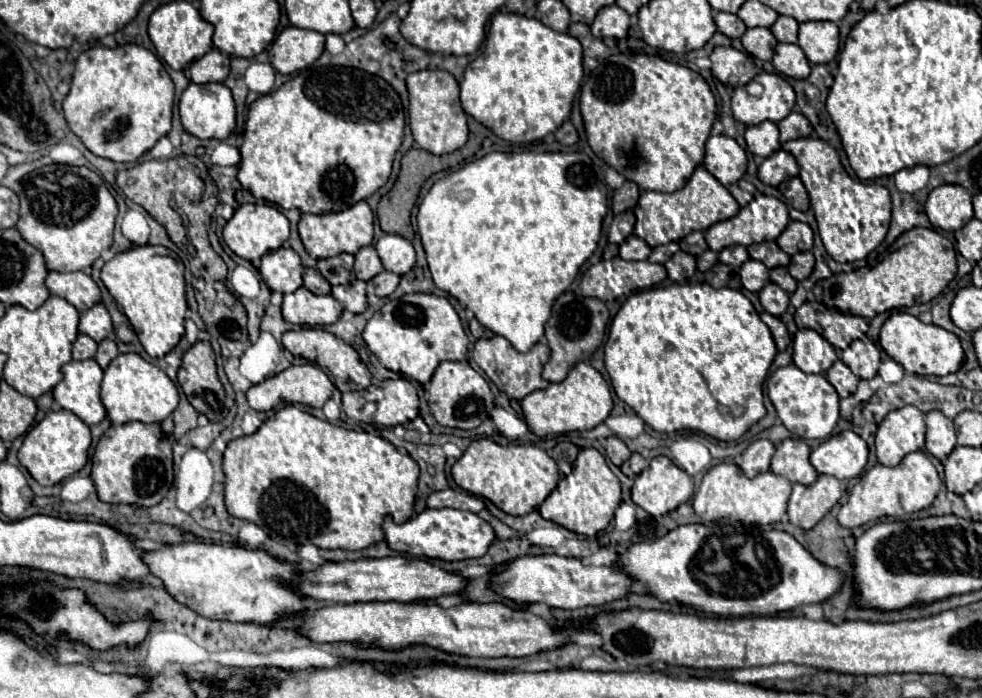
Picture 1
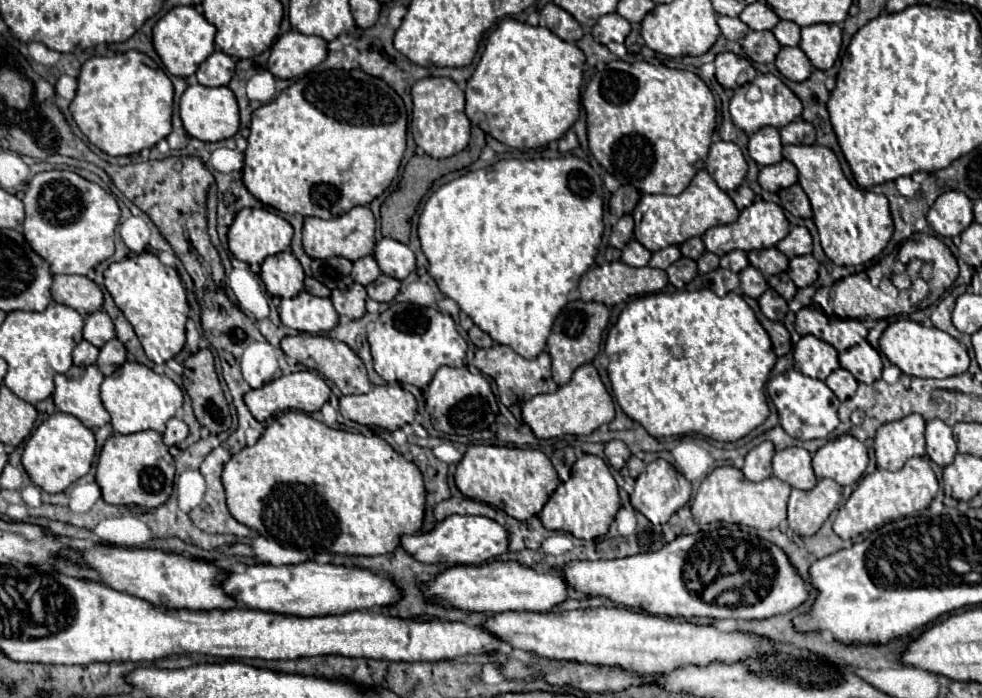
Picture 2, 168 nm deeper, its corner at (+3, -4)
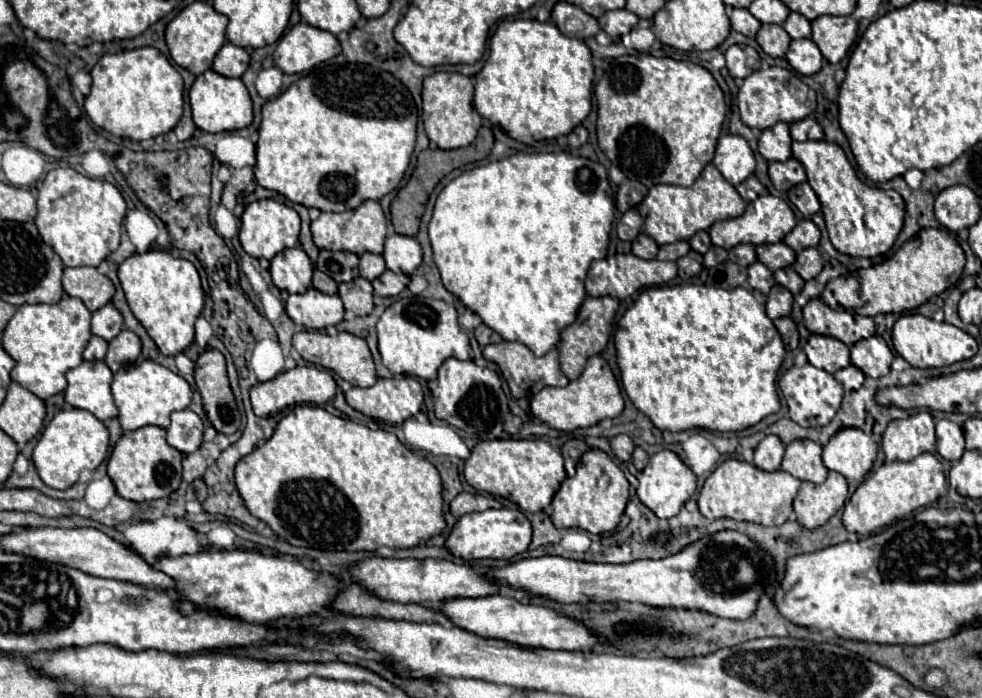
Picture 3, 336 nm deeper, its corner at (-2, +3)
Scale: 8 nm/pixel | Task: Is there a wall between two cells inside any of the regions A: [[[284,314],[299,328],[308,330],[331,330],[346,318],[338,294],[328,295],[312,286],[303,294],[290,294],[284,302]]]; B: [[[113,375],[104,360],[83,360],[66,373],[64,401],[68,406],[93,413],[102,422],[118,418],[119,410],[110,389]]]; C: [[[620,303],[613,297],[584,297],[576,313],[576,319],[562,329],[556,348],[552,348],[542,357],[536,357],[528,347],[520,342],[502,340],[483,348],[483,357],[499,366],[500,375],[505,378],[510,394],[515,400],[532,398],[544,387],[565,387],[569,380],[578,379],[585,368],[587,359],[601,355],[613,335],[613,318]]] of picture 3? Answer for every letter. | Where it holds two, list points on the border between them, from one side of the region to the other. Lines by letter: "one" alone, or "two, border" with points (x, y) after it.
A: one
B: one
C: two, border (557, 348), (559, 368), (570, 379)

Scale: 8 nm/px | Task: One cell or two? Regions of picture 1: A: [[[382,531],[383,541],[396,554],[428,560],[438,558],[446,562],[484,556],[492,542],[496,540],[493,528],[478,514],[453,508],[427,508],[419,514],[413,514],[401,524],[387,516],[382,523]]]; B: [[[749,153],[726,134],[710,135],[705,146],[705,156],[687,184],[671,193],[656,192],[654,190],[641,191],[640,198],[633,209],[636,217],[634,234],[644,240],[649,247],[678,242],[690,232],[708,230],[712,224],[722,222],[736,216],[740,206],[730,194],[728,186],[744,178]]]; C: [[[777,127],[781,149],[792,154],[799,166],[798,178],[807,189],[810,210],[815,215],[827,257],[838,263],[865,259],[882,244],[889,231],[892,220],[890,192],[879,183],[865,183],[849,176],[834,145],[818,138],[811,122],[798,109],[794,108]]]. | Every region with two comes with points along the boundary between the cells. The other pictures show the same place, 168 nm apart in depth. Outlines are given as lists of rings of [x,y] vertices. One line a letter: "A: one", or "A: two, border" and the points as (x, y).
A: one
B: two, border (703, 163), (704, 167), (727, 187)
C: two, border (813, 134), (788, 139), (782, 144)

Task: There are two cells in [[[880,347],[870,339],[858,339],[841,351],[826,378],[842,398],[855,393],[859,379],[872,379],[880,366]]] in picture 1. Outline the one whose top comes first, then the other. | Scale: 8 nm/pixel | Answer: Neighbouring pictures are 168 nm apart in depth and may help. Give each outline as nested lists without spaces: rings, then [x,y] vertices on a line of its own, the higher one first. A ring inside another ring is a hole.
[[[858,339],[841,351],[840,358],[857,379],[872,379],[880,366],[880,347],[870,339]]]
[[[838,358],[832,364],[831,368],[827,370],[826,378],[832,384],[833,388],[835,388],[840,399],[848,398],[857,390],[858,379],[852,373],[852,369],[841,358]]]

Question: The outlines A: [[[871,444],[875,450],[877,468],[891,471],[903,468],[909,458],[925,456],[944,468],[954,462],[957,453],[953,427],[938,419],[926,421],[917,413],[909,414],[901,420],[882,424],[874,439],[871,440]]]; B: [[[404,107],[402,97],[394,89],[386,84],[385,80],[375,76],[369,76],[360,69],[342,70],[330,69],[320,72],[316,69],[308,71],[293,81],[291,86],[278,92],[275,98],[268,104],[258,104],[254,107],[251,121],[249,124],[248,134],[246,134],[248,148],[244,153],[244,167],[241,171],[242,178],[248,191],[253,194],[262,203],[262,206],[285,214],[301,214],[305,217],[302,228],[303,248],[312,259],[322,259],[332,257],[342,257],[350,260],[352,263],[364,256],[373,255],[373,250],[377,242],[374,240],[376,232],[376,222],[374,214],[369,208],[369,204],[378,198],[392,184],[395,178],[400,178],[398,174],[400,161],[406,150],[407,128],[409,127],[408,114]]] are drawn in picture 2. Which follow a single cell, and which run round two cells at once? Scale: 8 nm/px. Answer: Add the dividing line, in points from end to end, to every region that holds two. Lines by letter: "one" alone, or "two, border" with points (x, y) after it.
A: two, border (927, 421), (924, 426), (926, 455)
B: two, border (367, 205), (355, 205), (336, 217), (305, 217)

